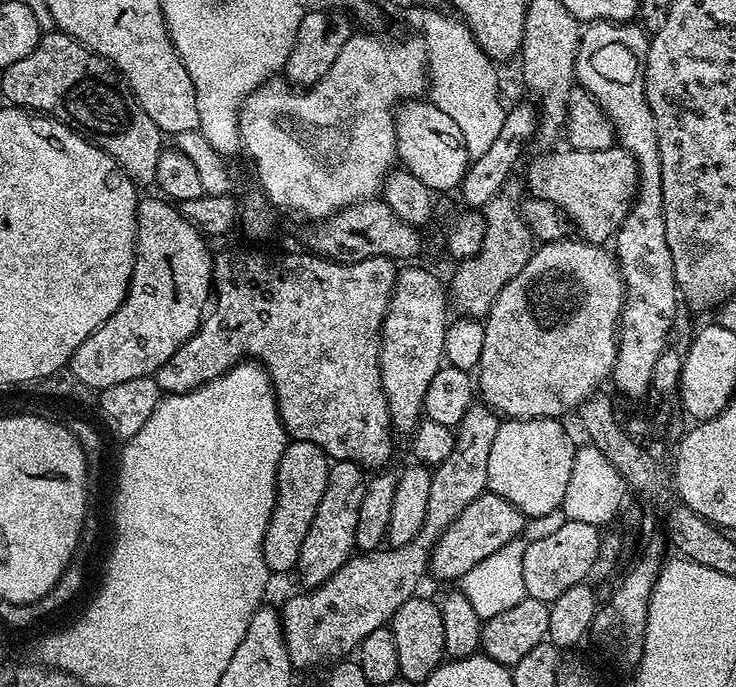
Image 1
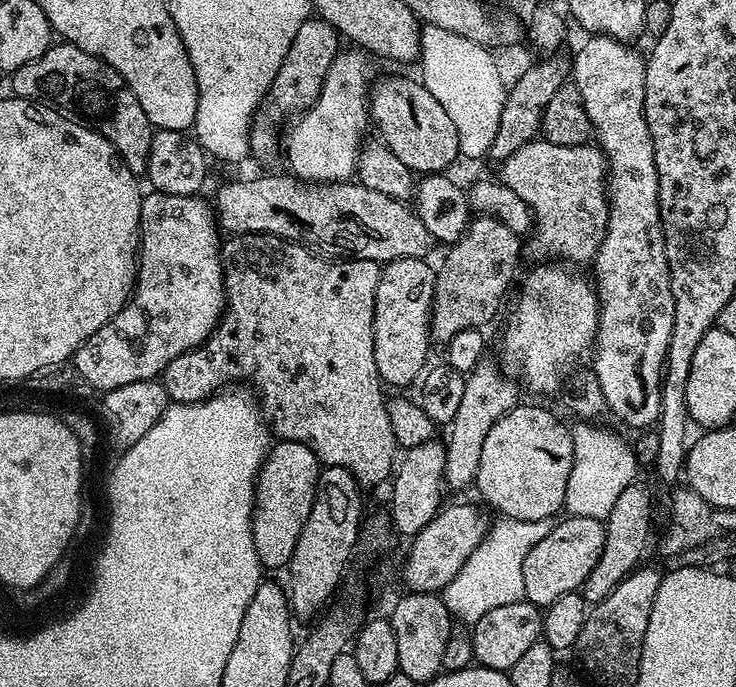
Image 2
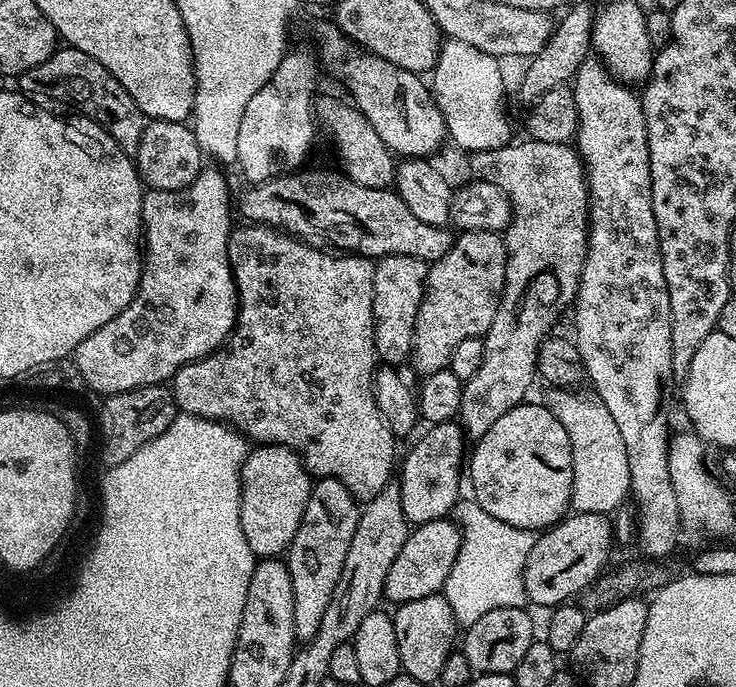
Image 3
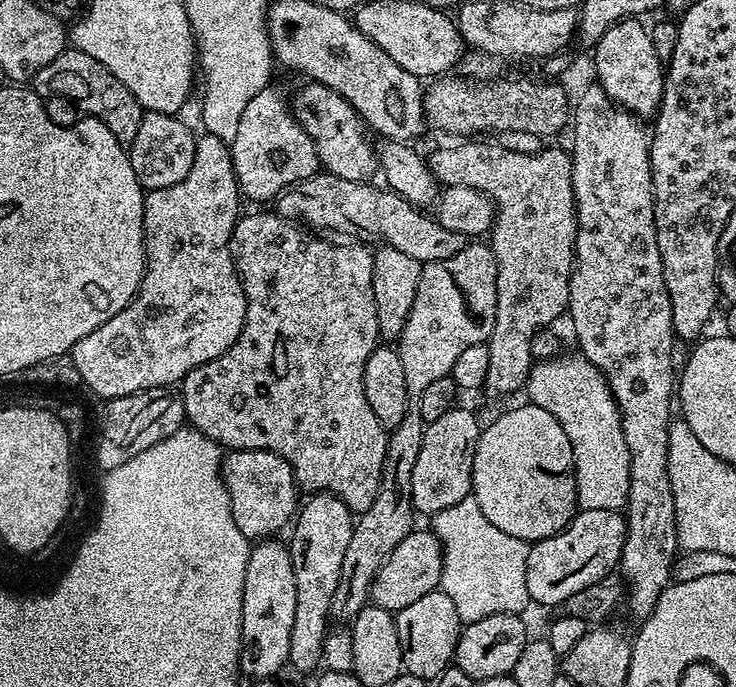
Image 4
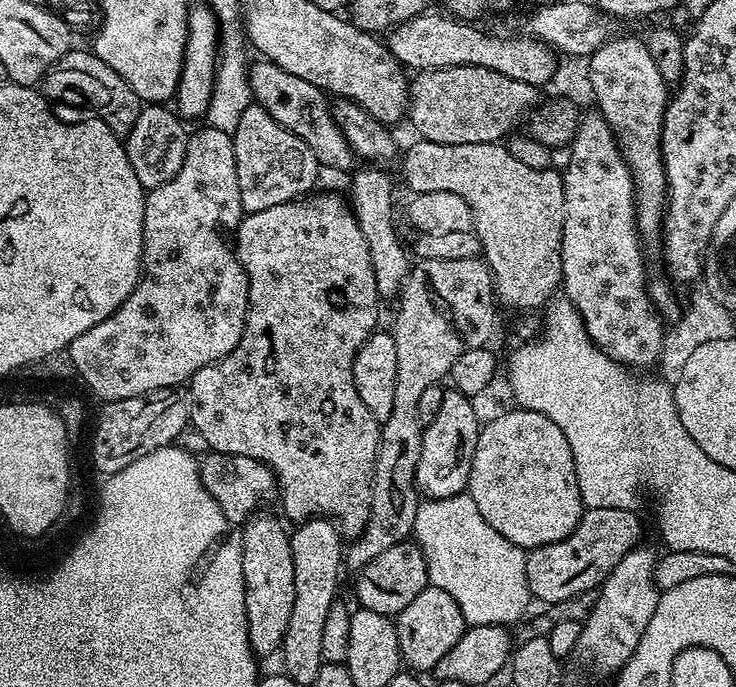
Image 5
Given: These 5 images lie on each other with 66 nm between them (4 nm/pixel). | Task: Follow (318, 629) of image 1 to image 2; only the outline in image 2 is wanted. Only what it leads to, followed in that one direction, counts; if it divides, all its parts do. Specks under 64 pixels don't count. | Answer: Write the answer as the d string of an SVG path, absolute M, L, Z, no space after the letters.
M485 358L480 361L475 370L467 373L464 382L466 394L462 394L462 403L459 404L452 423L447 425L448 440L446 439L444 482L449 489L464 488L467 484L469 487L475 481L478 474L478 462L482 458L482 446L486 443L486 434L490 434L494 422L498 422L498 418L502 418L502 414L506 414L510 409L516 407L521 399L521 389L518 387L517 381L511 375L505 374L501 365L497 364L491 358Z

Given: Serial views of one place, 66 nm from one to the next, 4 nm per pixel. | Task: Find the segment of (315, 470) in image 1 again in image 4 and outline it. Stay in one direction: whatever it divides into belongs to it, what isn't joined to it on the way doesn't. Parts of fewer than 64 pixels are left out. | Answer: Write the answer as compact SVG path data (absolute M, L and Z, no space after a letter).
M232 450L223 457L220 477L224 479L226 494L230 498L230 514L234 514L234 522L238 530L242 530L242 534L249 542L259 542L275 537L280 534L276 532L282 531L284 527L285 531L293 523L298 512L298 499L296 500L298 485L294 478L294 470L286 458L266 450L250 450L249 452Z

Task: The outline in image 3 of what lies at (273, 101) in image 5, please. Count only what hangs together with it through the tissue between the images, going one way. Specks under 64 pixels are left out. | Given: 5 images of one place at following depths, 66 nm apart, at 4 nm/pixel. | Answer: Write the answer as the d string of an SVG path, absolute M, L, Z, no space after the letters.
M328 96L325 100L317 99L314 104L314 112L320 120L336 135L336 156L340 159L339 167L344 175L349 176L358 186L370 186L371 188L391 189L396 179L397 161L394 154L378 138L374 126L366 122L366 118L351 103L343 104L340 100Z

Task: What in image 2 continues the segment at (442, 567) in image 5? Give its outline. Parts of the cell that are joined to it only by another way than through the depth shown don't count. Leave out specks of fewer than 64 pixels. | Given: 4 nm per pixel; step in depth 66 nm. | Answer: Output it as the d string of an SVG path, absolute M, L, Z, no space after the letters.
M500 518L497 521L497 524L493 523L489 527L488 535L482 538L482 542L476 547L474 554L470 554L470 558L466 558L466 562L462 566L462 570L458 570L454 582L450 582L443 590L444 605L459 621L462 619L474 622L478 618L482 618L482 614L490 614L490 610L495 610L497 606L510 606L510 602L524 599L522 562L526 562L526 554L530 554L530 550L534 550L534 546L538 546L538 542L542 542L542 538L546 538L546 534L550 534L553 526L552 520Z

